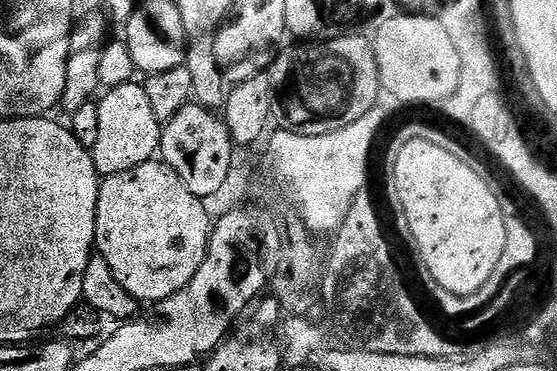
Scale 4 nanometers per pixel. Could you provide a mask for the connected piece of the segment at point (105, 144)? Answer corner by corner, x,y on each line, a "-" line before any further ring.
139,82
107,88
96,103
98,109
98,141
91,147
92,160
101,177
126,173
143,163
151,163
160,150
162,125
154,117
154,108

